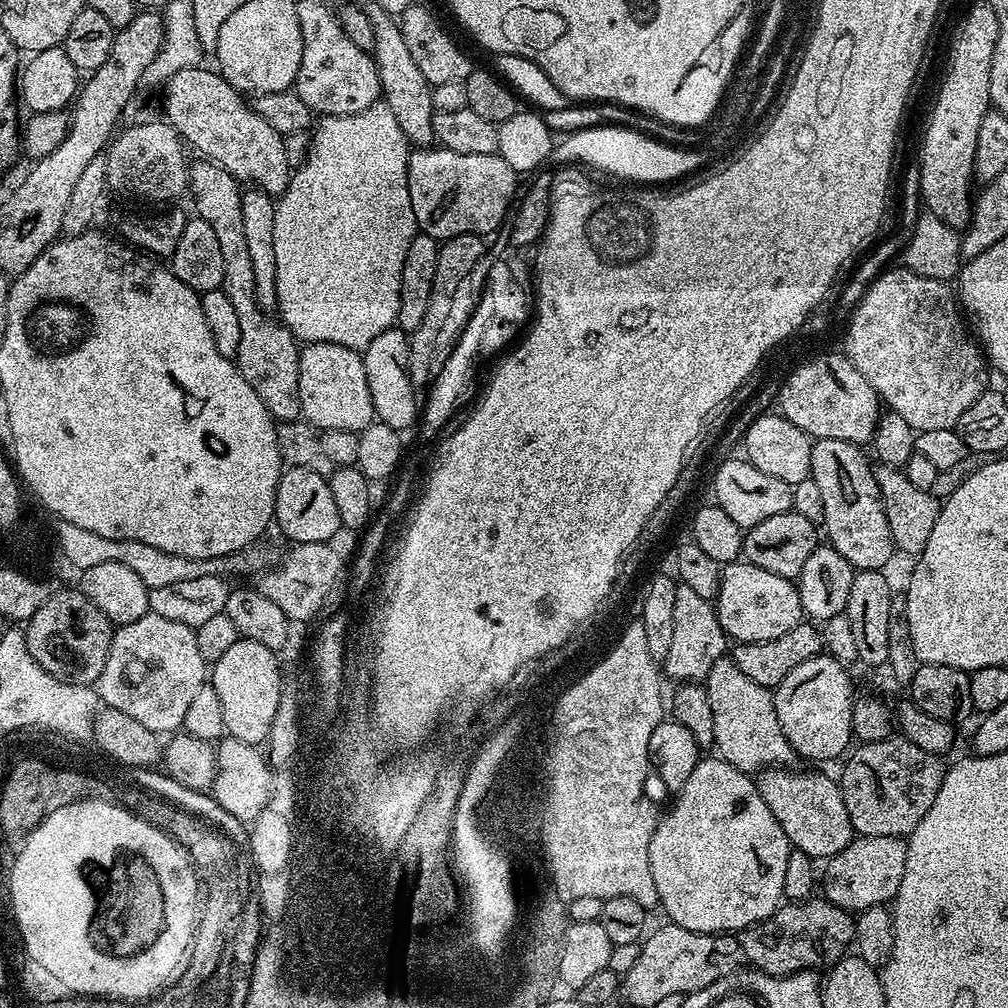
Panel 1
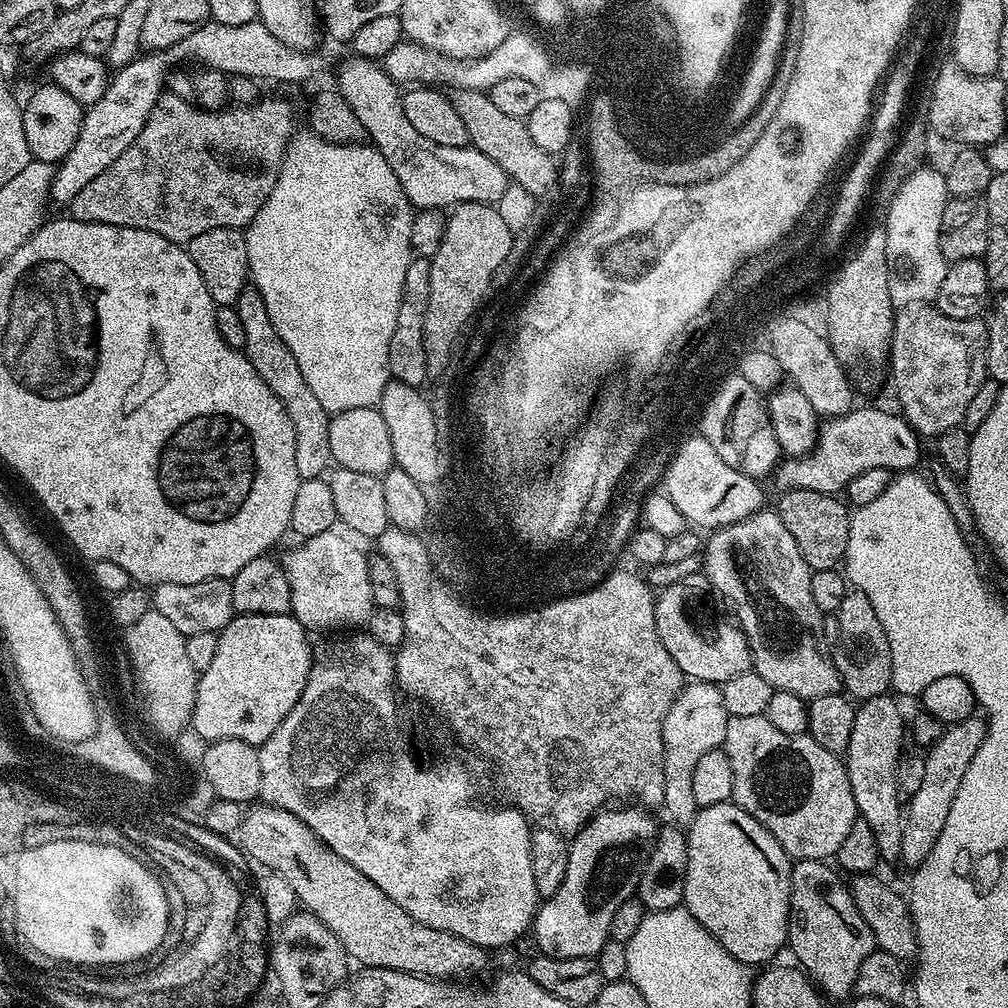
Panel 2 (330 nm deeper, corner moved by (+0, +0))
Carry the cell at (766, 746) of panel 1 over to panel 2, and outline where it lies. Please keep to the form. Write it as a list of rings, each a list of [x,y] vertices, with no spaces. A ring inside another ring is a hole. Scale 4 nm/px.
[[[765,715],[754,718],[729,716],[722,747],[734,770],[732,800],[742,810],[746,810],[746,814],[758,818],[758,822],[762,822],[770,834],[774,834],[778,846],[782,846],[789,858],[793,861],[827,861],[835,857],[842,842],[846,842],[846,834],[850,834],[850,826],[854,826],[858,819],[848,769],[837,753],[818,746],[818,742],[814,742],[807,734],[782,734],[782,730],[776,729],[774,722],[770,722]]]

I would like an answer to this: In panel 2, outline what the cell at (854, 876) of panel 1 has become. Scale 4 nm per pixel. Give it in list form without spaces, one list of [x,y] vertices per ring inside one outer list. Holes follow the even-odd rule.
[[[798,860],[793,863],[787,943],[801,964],[797,965],[815,981],[818,988],[820,983],[819,991],[825,997],[833,996],[836,1000],[853,995],[862,962],[866,962],[871,952],[877,951],[874,934],[870,926],[866,926],[866,918],[858,914],[856,899],[849,885],[840,881],[839,875],[841,873],[831,863],[823,860]]]

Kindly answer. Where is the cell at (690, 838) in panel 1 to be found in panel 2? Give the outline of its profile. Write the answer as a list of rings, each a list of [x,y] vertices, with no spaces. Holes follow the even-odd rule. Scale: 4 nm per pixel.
[[[734,802],[699,809],[687,825],[688,873],[683,907],[687,908],[721,946],[734,958],[749,966],[767,965],[788,943],[788,911],[790,910],[790,878],[793,861],[778,846],[774,834],[746,810]]]

